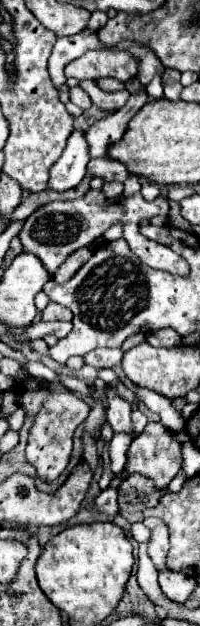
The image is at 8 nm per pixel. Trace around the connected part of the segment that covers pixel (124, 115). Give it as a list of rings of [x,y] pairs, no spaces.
[[[144,90],[132,94],[126,102],[126,106],[122,106],[118,112],[112,112],[108,114],[106,118],[94,122],[90,126],[90,130],[86,132],[86,140],[88,140],[88,146],[90,146],[90,156],[92,158],[100,158],[100,156],[106,156],[110,146],[116,144],[126,128],[128,128],[128,122],[130,118],[148,102],[148,94]]]

